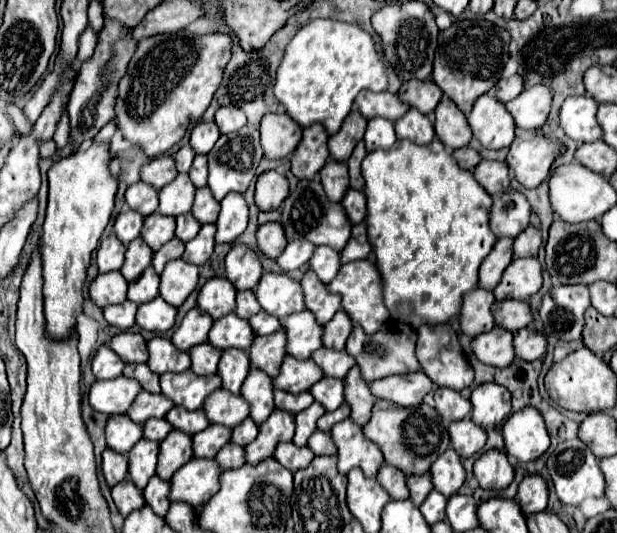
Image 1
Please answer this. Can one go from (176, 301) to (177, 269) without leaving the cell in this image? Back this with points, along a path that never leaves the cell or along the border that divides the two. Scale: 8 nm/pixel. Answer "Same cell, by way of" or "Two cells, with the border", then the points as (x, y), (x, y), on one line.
Same cell, by way of (186, 284)

